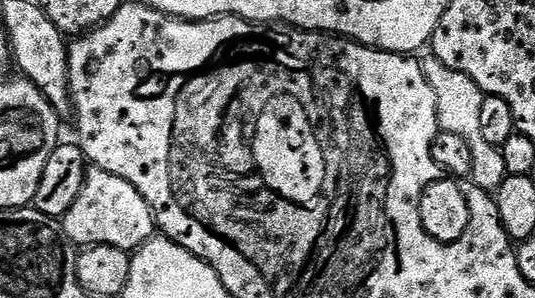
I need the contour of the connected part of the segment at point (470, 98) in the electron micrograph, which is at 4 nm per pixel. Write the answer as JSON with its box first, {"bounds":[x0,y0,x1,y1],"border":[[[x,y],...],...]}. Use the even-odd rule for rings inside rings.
{"bounds":[422,55,507,191],"border":[[[432,55],[422,61],[422,70],[428,75],[428,83],[432,83],[432,91],[436,91],[439,130],[460,135],[472,147],[473,184],[487,191],[497,190],[502,178],[507,176],[507,171],[499,150],[489,145],[484,135],[480,135],[480,107],[484,96],[482,88],[468,75],[444,67],[444,63]]]}

